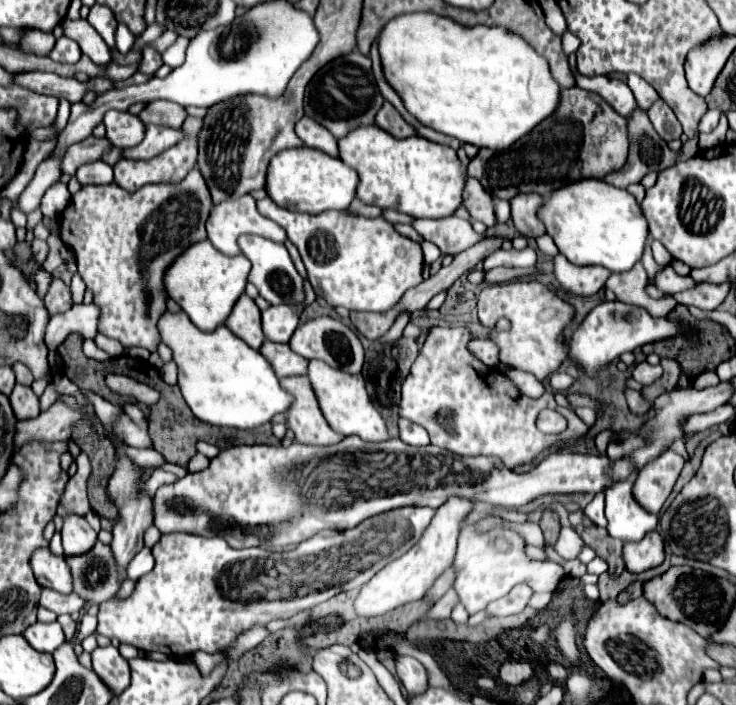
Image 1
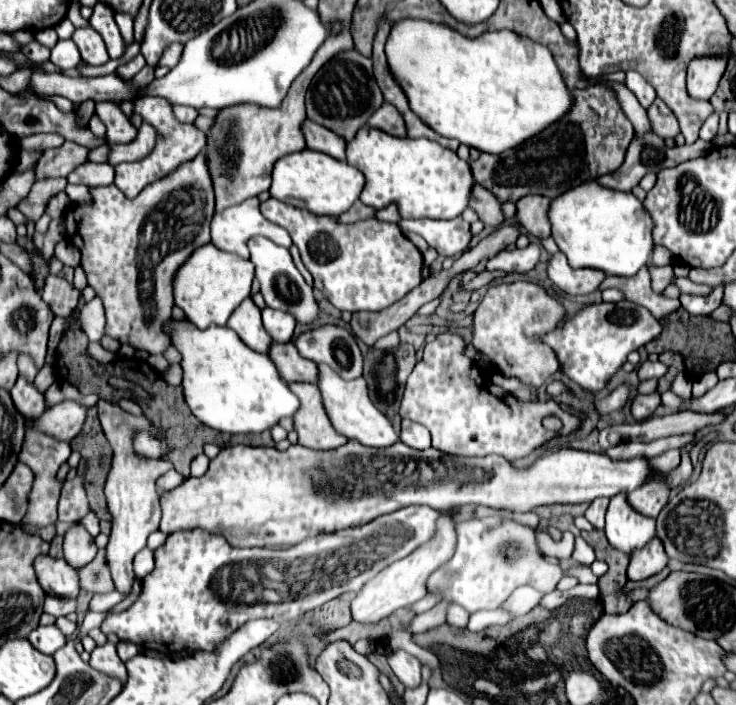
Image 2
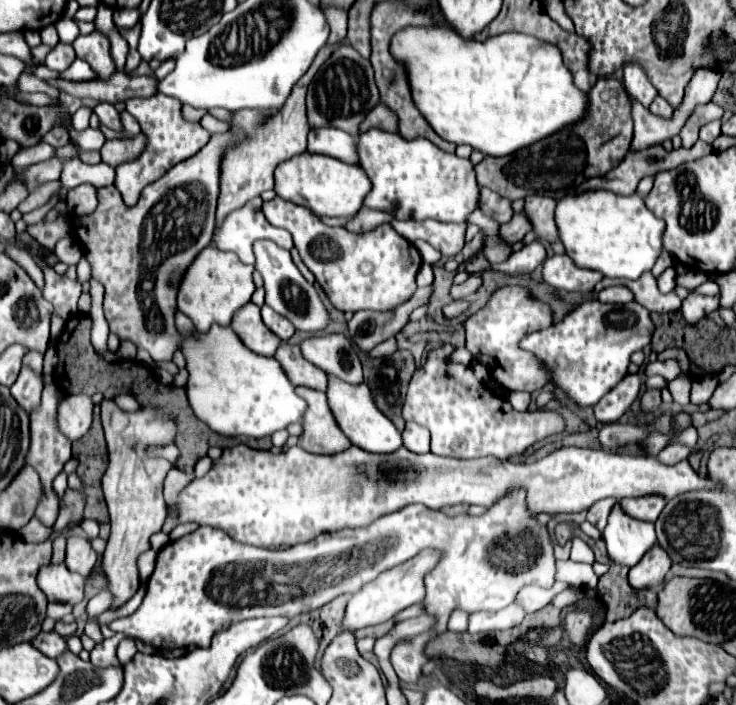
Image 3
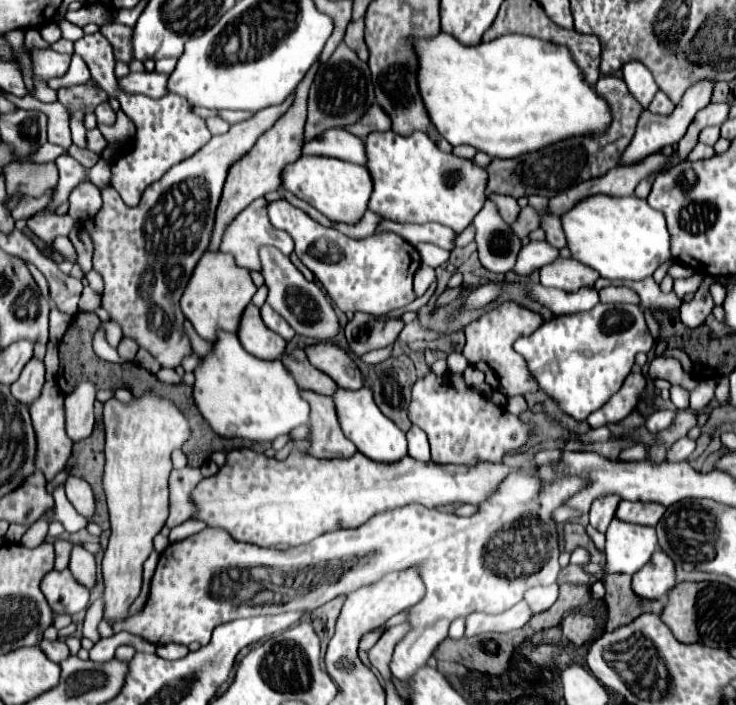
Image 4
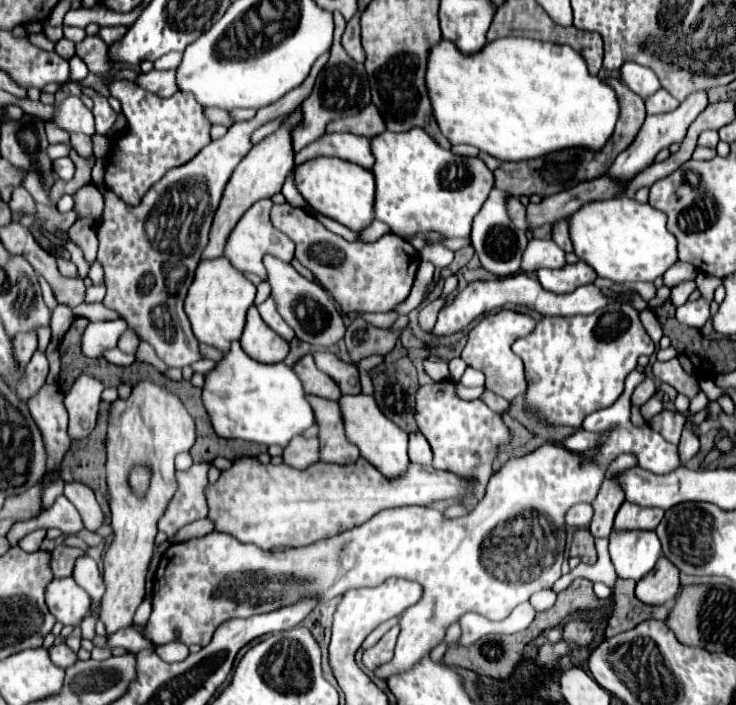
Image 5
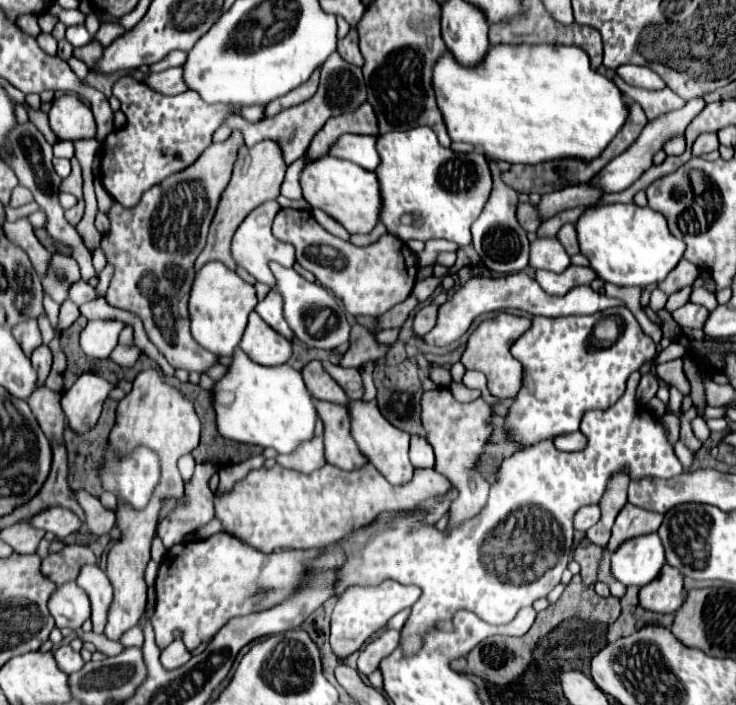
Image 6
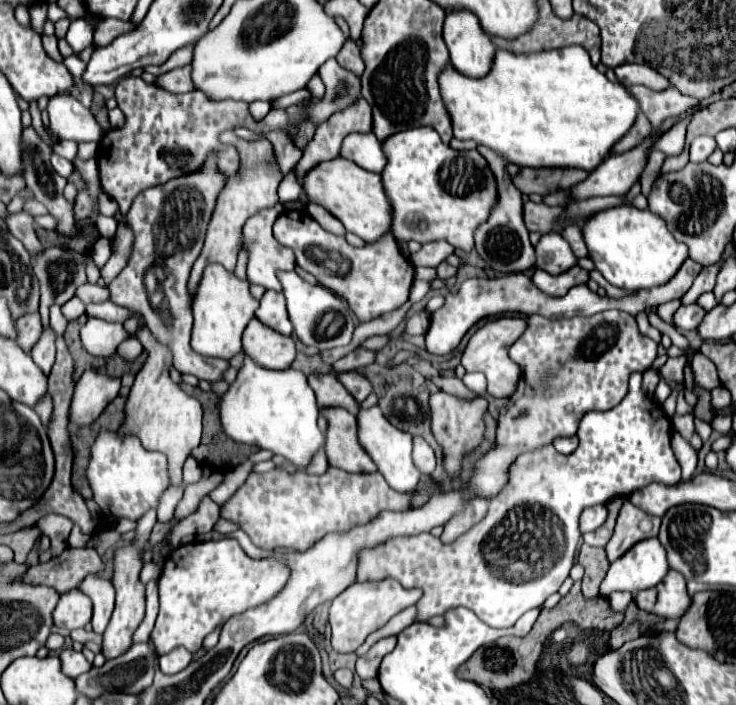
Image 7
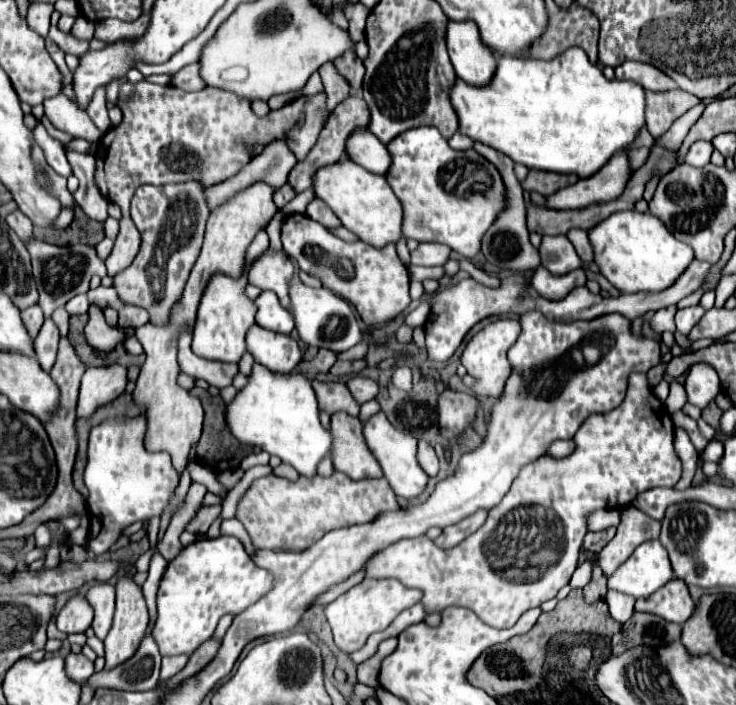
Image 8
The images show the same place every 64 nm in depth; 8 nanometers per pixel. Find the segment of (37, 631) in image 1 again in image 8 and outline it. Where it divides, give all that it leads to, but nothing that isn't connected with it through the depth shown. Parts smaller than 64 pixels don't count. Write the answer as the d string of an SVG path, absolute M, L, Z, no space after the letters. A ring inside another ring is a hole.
M70 652L64 660L66 660L66 674L78 684L82 684L94 672L94 664L84 654Z

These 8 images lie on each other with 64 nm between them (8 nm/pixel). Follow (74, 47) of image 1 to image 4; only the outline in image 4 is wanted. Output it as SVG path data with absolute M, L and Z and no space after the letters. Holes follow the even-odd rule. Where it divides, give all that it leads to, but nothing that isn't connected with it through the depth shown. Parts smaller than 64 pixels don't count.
M50 48L32 50L32 58L34 58L34 78L42 78L42 80L50 80L54 76L66 74L72 60L70 54L60 54Z

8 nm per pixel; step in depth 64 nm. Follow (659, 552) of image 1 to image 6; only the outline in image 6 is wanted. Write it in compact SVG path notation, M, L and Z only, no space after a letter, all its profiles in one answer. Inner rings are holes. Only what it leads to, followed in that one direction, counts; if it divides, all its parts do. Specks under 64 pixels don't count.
M664 564L660 570L660 578L640 588L638 592L640 606L654 612L676 612L680 602L684 602L684 594L686 594L682 580L684 578L676 568Z

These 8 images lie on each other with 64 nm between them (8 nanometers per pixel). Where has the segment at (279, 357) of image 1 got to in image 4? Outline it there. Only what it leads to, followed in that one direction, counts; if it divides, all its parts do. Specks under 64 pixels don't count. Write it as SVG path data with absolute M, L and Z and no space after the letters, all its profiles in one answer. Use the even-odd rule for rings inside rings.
M294 348L292 352L284 352L280 360L284 362L286 370L294 376L300 390L312 390L312 392L326 394L326 396L332 396L332 392L336 390L336 382L330 376L326 376L324 372L320 372L318 368L314 368L308 362L302 348Z

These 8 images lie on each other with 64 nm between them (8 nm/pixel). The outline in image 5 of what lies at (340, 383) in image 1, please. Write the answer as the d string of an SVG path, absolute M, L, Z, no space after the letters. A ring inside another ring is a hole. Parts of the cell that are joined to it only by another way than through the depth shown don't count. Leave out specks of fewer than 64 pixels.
M362 392L356 396L342 394L338 404L340 404L340 412L342 412L346 438L358 446L362 458L372 462L372 466L376 466L386 476L400 476L410 462L408 460L408 434L404 434L392 420L388 420L380 412L374 396L368 396Z

